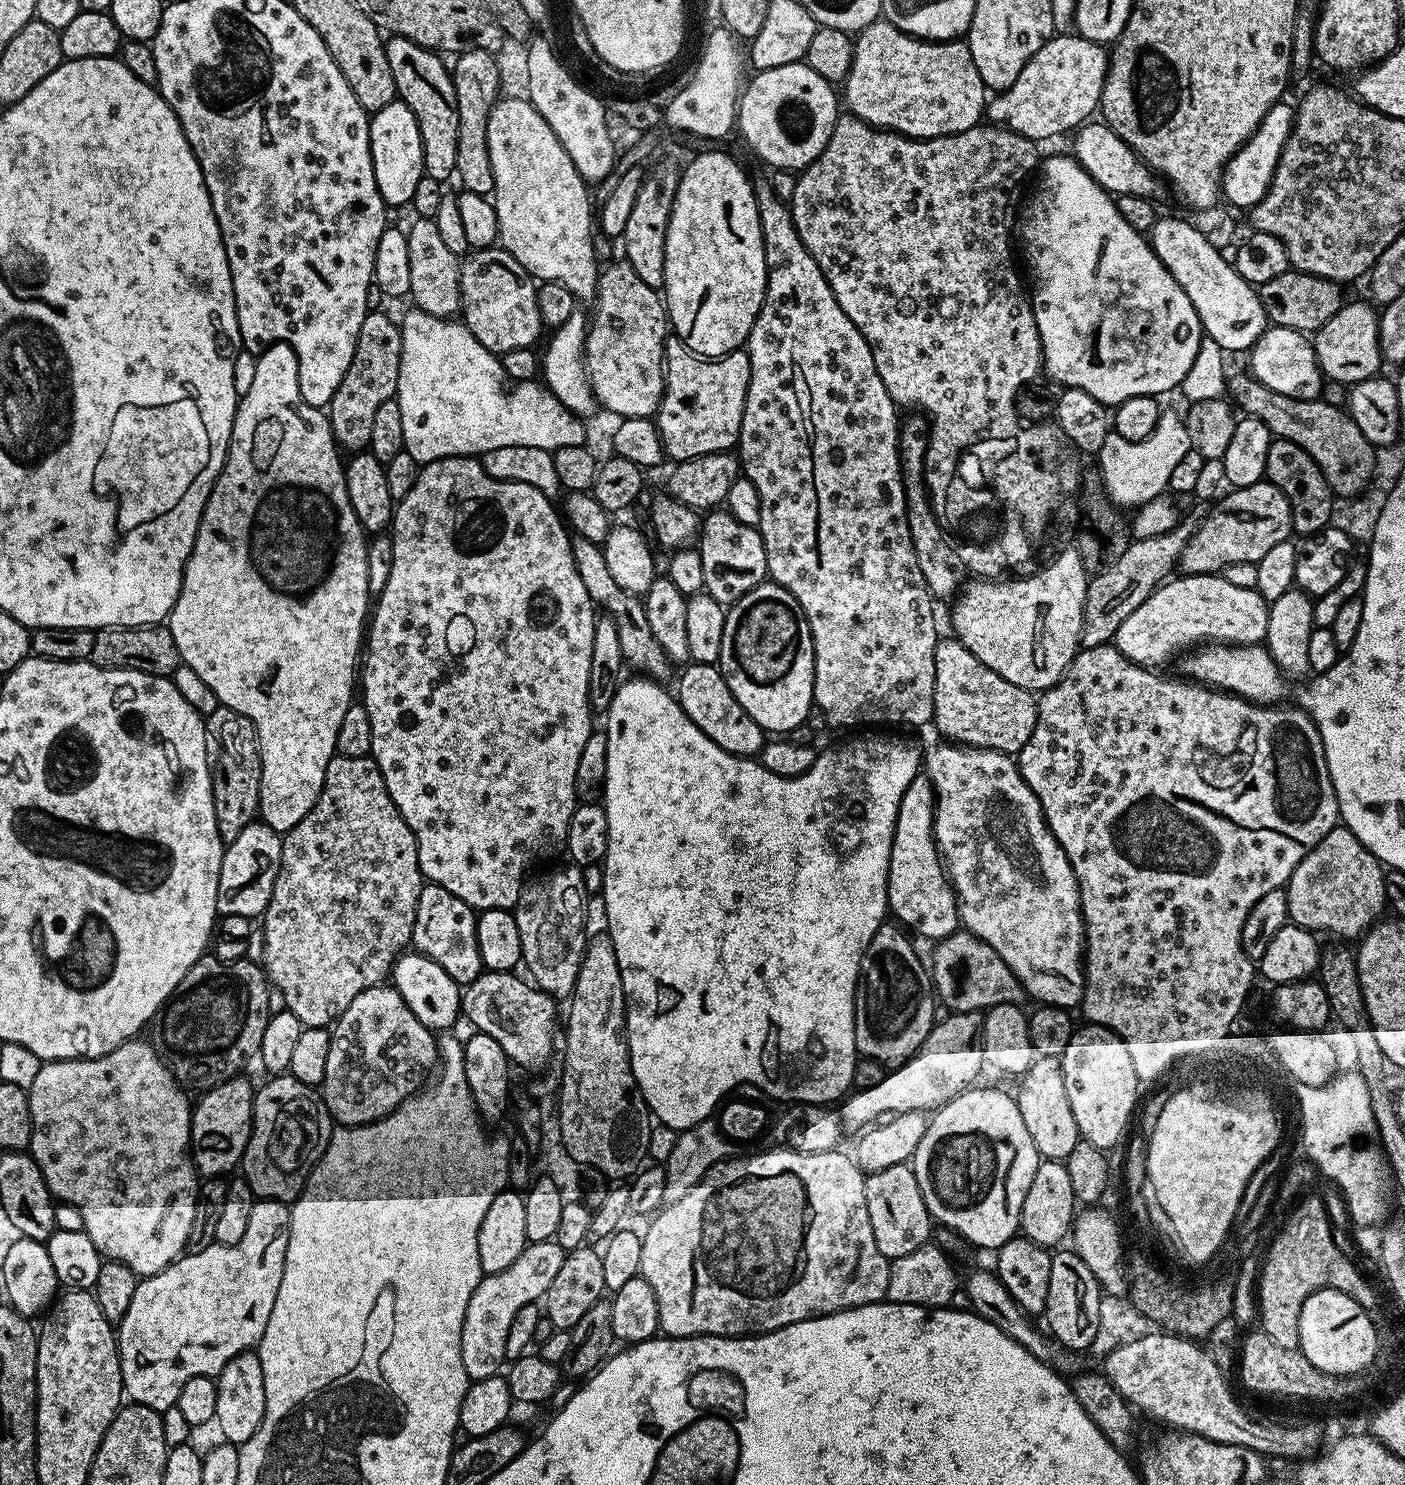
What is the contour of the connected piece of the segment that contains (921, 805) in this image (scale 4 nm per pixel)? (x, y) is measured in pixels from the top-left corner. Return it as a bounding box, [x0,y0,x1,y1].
[888,775,961,942]

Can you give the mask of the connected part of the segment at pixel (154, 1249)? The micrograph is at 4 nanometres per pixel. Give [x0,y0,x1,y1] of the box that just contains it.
[28,1039,198,1278]

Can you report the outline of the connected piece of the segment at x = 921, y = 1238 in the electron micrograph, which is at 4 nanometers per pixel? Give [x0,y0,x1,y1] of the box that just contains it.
[864,1164,934,1261]

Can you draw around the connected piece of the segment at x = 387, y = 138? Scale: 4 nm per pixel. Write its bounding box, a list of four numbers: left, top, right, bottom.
[369,98,424,205]

